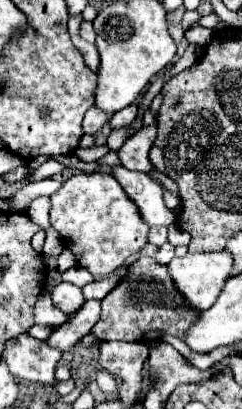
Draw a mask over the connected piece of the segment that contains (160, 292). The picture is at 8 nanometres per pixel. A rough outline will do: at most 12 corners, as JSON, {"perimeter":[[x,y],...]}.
{"perimeter":[[151,258],[101,300],[93,334],[141,342],[163,330],[183,340],[199,316]]}

